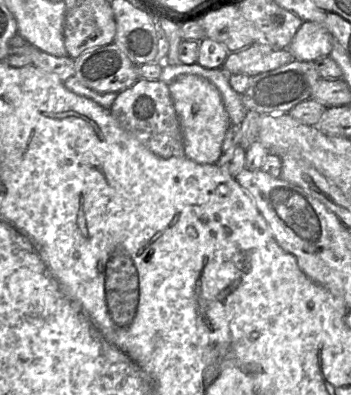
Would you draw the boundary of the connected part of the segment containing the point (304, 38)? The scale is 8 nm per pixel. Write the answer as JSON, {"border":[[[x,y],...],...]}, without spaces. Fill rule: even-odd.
{"border":[[[303,21],[288,46],[295,60],[314,61],[328,56],[333,47],[332,34],[322,25]]]}

